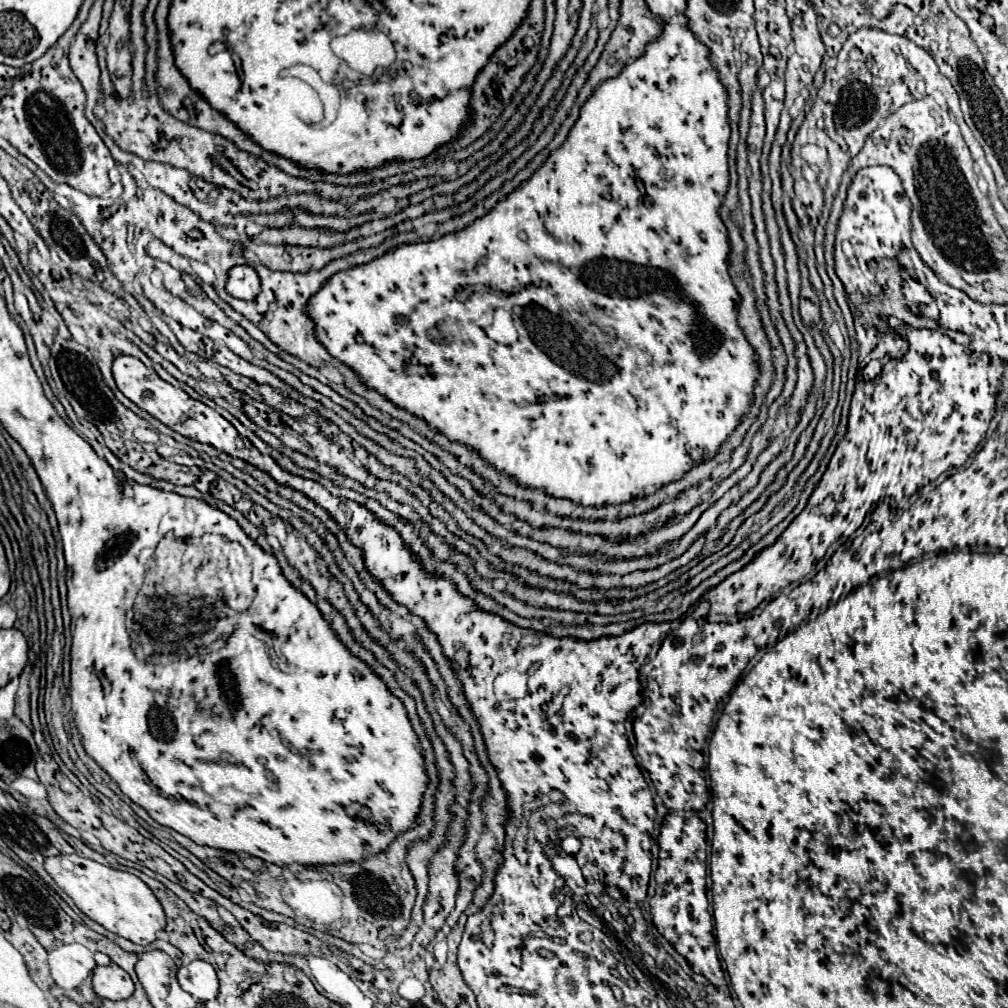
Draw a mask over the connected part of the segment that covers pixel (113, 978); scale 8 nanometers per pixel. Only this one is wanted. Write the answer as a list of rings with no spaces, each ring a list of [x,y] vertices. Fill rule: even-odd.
[[[114,963],[94,969],[92,987],[94,987],[96,995],[110,999],[110,1001],[128,999],[134,991],[134,983],[132,983],[130,975]]]

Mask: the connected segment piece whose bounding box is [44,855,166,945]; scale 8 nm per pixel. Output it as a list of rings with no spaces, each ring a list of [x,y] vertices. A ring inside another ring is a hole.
[[[56,855],[44,861],[46,871],[56,881],[56,885],[76,903],[76,907],[90,919],[100,923],[104,929],[116,933],[138,945],[148,945],[156,939],[156,933],[166,927],[166,917],[162,905],[152,895],[148,885],[136,875],[100,865],[92,859],[78,855]]]

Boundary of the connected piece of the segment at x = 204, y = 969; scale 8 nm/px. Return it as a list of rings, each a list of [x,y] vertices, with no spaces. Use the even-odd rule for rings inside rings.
[[[196,959],[196,961],[182,965],[178,969],[178,983],[186,993],[190,993],[200,1003],[216,999],[216,995],[218,995],[216,971],[206,961]]]

